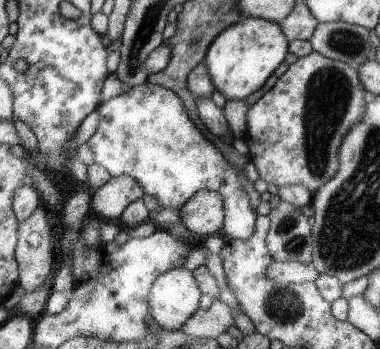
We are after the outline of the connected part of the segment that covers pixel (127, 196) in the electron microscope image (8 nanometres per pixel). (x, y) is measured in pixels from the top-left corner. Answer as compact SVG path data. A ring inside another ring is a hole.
M112 177L103 187L92 192L91 215L100 220L118 221L124 211L144 195L144 188L133 177Z

